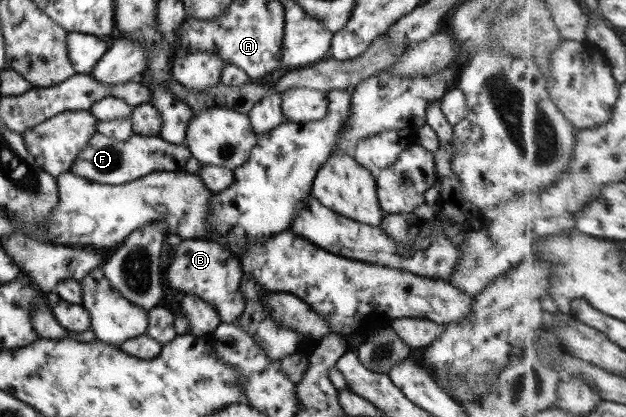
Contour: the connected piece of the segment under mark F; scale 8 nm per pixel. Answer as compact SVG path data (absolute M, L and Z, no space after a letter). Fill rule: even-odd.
M95 133L73 161L70 171L95 183L121 186L153 172L183 171L191 156L185 144L169 143L160 135L144 136L134 133L131 138L121 141Z

